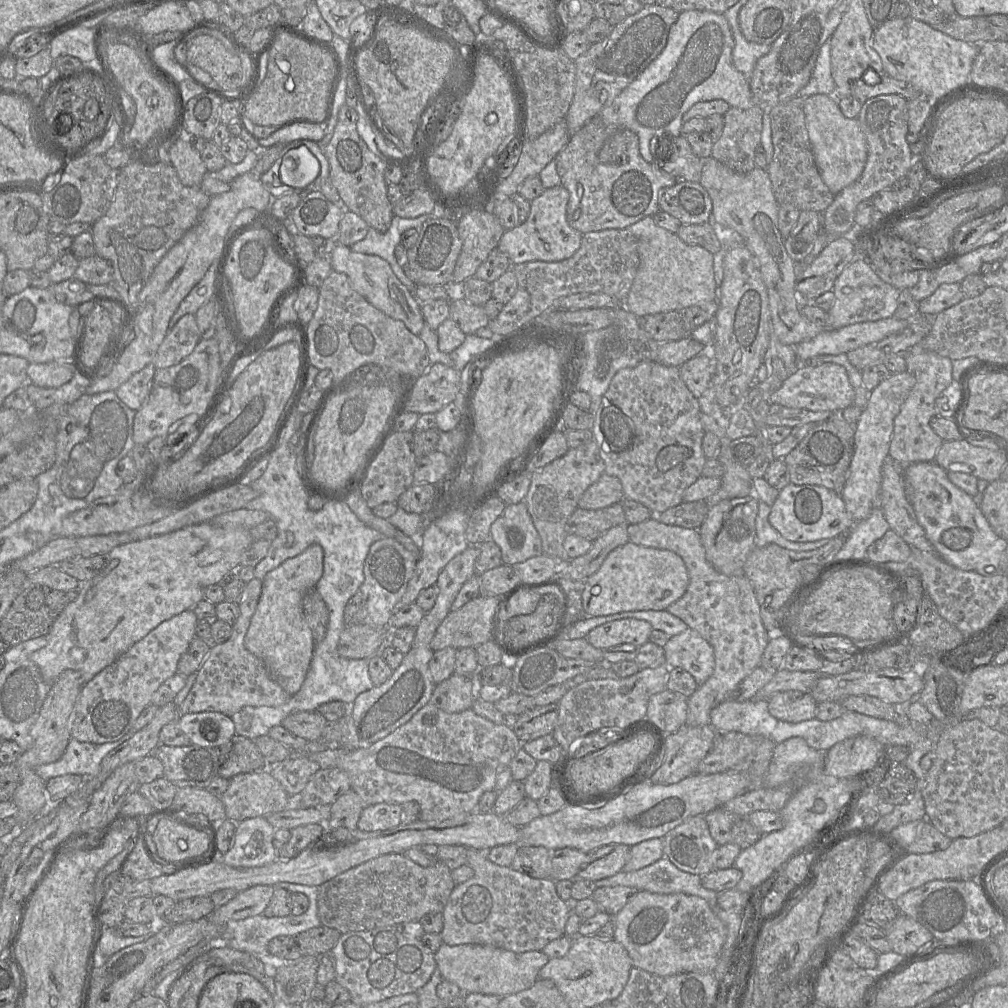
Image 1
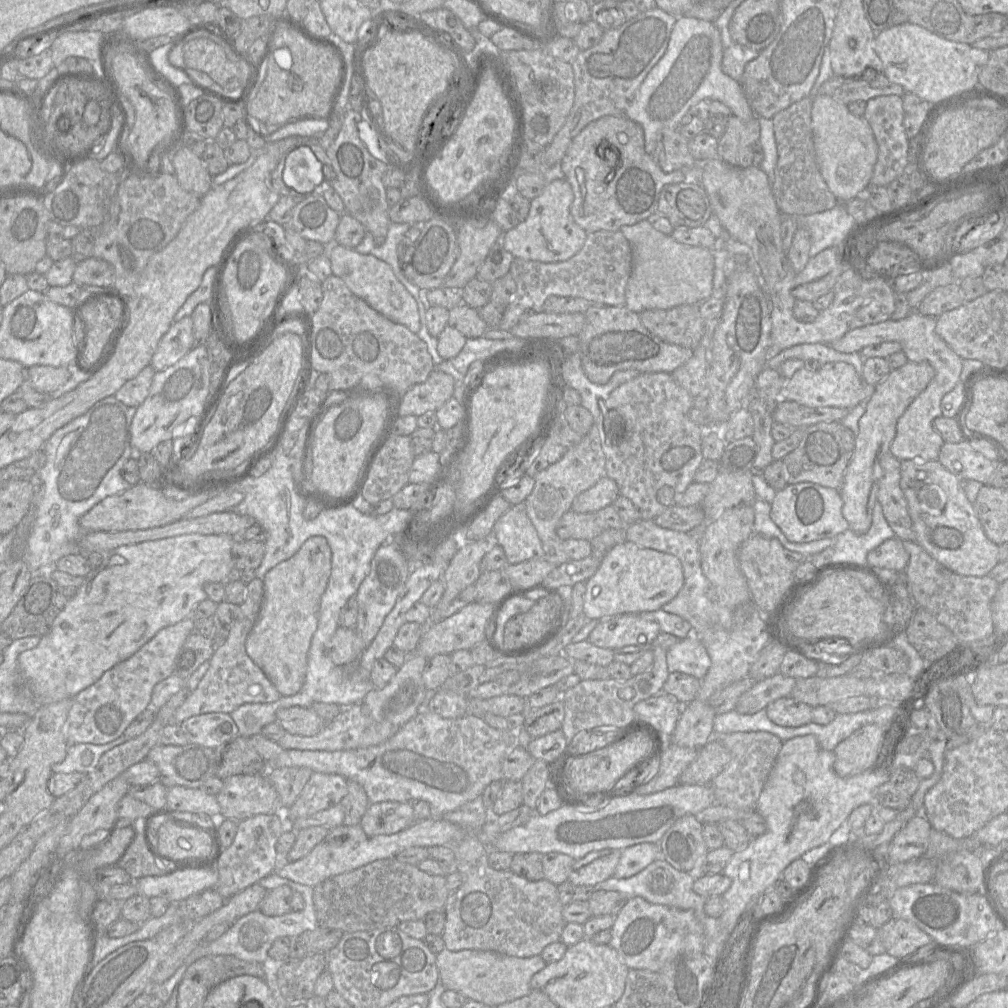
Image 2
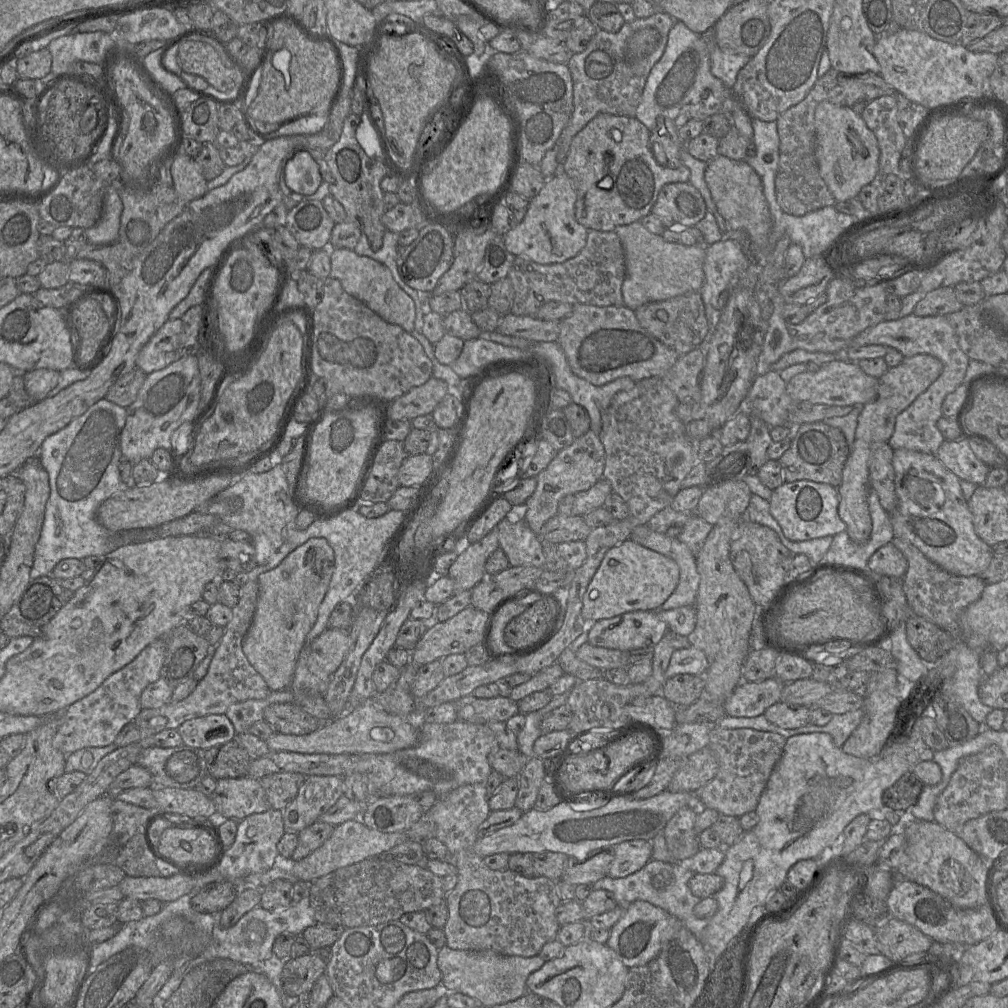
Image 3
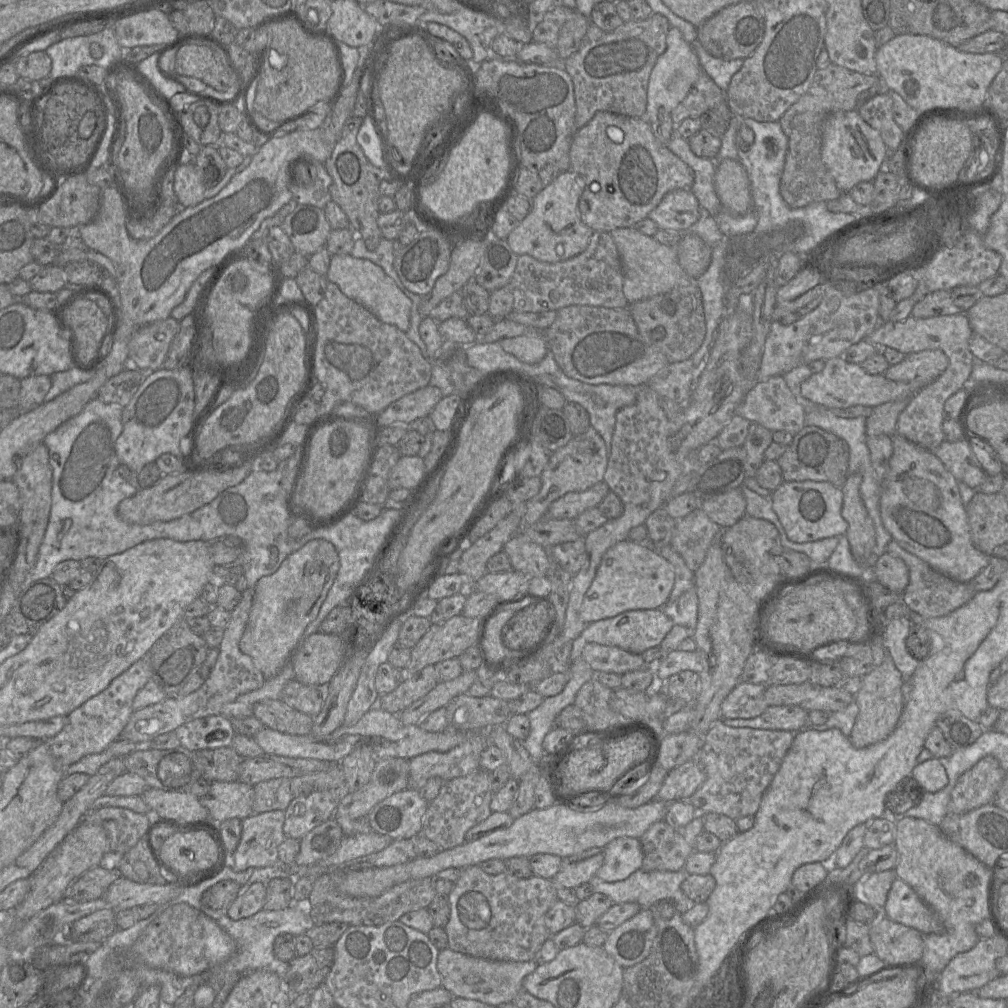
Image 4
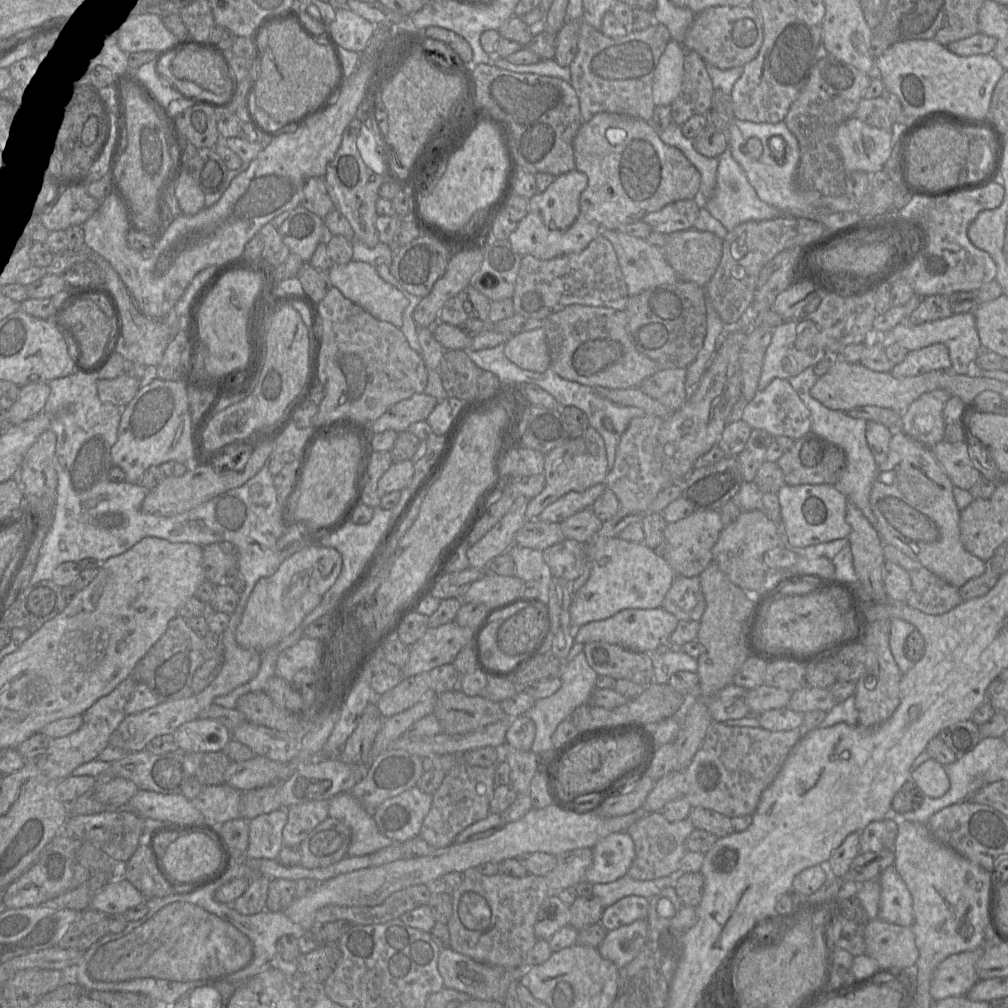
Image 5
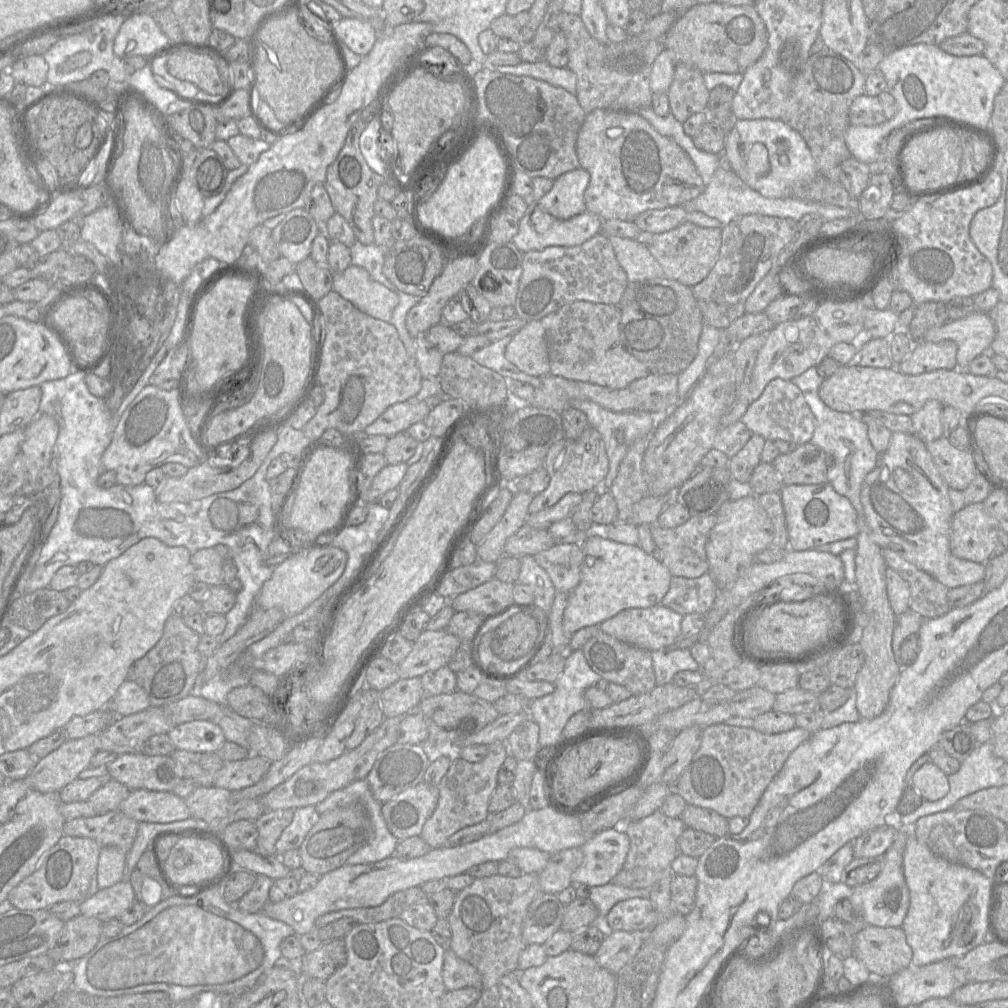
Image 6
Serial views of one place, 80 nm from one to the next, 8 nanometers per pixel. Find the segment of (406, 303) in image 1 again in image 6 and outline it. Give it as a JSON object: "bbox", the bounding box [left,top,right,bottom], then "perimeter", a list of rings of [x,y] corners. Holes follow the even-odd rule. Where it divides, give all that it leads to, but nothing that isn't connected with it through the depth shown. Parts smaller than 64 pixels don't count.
{"bbox":[332,264,399,323],"perimeter":[[[352,264],[343,272],[333,274],[332,289],[339,293],[344,299],[351,302],[361,312],[389,323],[393,311],[399,303],[399,297],[396,293],[374,280],[363,267]]]}

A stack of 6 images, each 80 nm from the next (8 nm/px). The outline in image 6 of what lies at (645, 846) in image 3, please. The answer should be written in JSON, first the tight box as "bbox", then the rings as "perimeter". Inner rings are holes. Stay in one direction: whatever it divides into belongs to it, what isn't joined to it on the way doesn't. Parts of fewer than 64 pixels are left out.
{"bbox":[571,827,630,887],"perimeter":[[[620,827],[605,829],[581,847],[584,858],[571,876],[572,884],[590,887],[609,883],[622,869],[630,849],[630,840]]]}

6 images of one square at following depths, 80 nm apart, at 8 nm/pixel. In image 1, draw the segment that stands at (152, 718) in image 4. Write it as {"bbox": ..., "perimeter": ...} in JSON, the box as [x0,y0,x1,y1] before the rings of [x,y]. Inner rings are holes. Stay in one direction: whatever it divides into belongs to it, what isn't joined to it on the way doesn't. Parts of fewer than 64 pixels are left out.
{"bbox":[178,578,291,717],"perimeter":[[[253,578],[246,585],[243,598],[238,603],[239,615],[232,625],[232,634],[221,644],[212,644],[211,649],[197,670],[196,681],[188,696],[178,707],[180,715],[205,711],[215,711],[231,717],[244,706],[277,707],[289,701],[291,696],[269,675],[263,662],[248,651],[244,638],[256,610],[262,581]]]}

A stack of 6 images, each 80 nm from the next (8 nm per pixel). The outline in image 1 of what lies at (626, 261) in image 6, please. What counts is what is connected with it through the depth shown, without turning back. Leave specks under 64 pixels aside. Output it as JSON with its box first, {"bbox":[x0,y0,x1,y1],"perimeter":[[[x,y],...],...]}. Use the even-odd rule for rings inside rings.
{"bbox":[621,216,716,317],"perimeter":[[[646,216],[629,225],[627,229],[638,240],[639,265],[630,291],[625,301],[621,301],[628,311],[637,317],[650,314],[683,311],[689,307],[716,301],[716,282],[714,278],[713,254],[698,245],[683,242],[676,233],[672,233],[656,225],[652,216]]]}

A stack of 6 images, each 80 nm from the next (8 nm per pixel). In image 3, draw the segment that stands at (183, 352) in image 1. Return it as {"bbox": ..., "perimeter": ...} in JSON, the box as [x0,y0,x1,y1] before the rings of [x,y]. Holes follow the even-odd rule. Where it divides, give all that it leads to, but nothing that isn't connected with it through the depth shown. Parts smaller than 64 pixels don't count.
{"bbox":[136,319,182,374],"perimeter":[[[168,319],[141,348],[136,358],[136,367],[146,374],[161,370],[177,360],[182,319]]]}

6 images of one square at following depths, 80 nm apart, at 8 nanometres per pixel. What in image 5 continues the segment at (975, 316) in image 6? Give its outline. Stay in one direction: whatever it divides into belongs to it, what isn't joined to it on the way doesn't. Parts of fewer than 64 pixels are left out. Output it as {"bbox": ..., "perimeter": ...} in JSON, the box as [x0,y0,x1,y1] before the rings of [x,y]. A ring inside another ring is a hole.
{"bbox":[873,312,983,375],"perimeter":[[[973,312],[952,314],[947,318],[926,321],[918,325],[913,325],[908,320],[904,320],[887,333],[873,335],[873,337],[877,337],[877,340],[883,344],[898,343],[908,351],[918,350],[935,343],[942,343],[949,350],[951,370],[960,375],[970,373],[974,369],[975,359],[983,350]]]}

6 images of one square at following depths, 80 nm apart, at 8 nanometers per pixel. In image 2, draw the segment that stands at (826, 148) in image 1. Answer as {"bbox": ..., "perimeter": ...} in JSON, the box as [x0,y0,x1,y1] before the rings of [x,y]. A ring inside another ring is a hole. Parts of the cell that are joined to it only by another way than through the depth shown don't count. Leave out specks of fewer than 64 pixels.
{"bbox":[811,94,877,202],"perimeter":[[[823,94],[813,96],[811,129],[815,160],[828,189],[838,202],[847,202],[869,185],[877,159],[877,144],[869,124],[862,116],[854,116],[846,104]]]}

